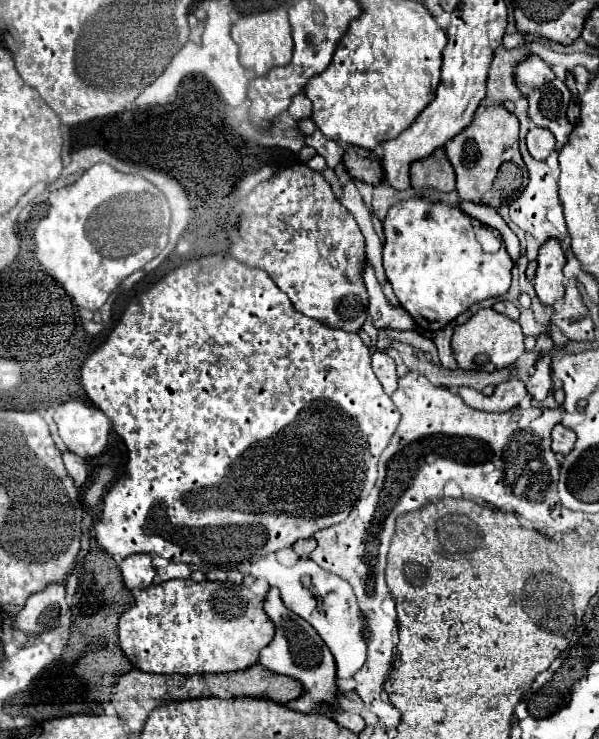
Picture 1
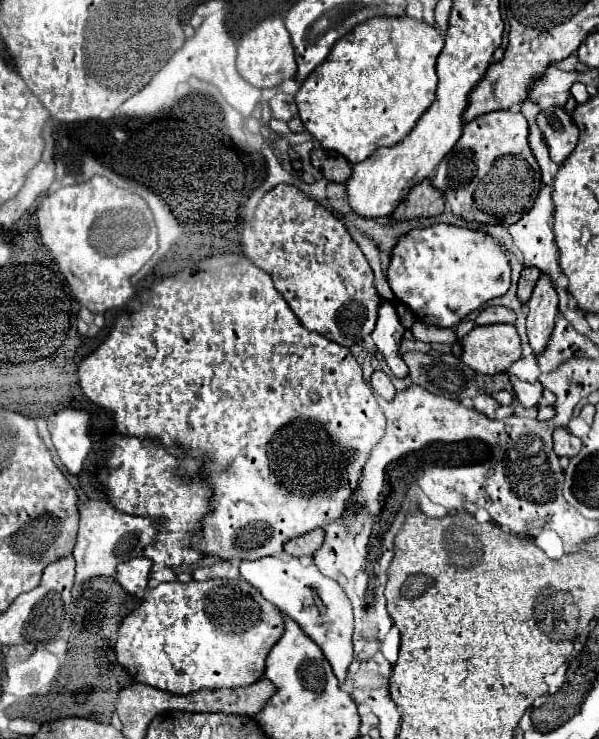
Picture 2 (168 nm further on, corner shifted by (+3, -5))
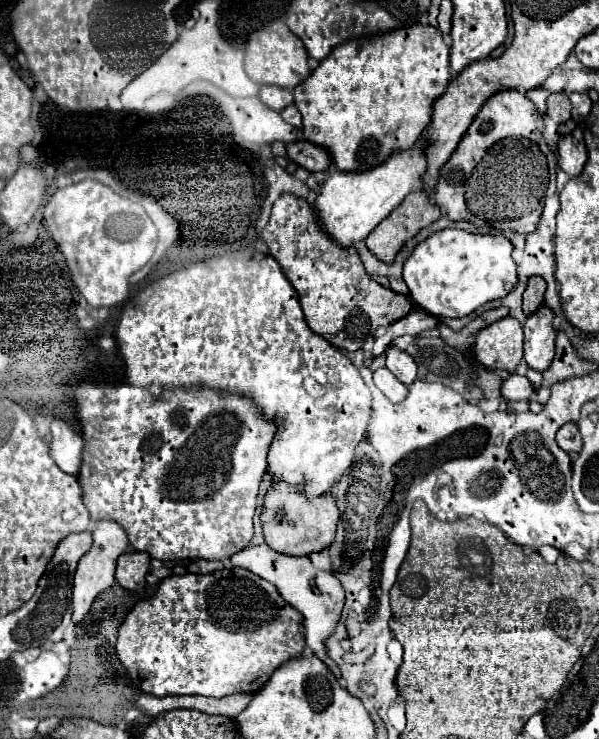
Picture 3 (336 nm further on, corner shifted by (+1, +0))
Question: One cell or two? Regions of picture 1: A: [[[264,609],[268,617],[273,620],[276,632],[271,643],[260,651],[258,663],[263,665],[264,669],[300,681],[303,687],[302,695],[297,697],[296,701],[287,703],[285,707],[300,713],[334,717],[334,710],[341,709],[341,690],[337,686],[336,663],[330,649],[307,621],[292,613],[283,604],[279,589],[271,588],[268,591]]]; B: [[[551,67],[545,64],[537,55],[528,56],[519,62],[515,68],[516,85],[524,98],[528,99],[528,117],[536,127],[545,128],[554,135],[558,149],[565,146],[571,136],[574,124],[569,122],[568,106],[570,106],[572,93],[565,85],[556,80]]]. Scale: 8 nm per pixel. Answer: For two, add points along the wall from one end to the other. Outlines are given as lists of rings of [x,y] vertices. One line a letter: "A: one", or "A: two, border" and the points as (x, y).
A: one
B: one

